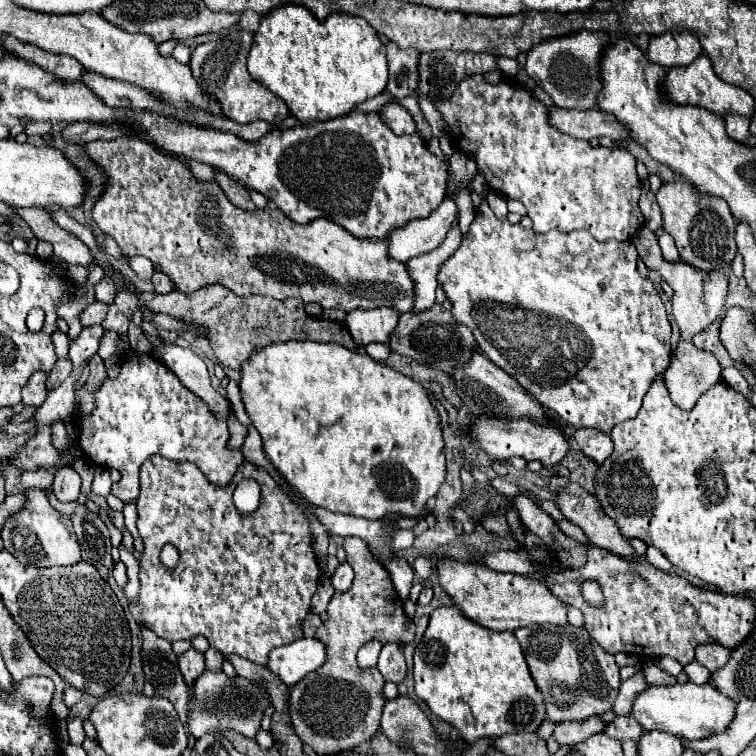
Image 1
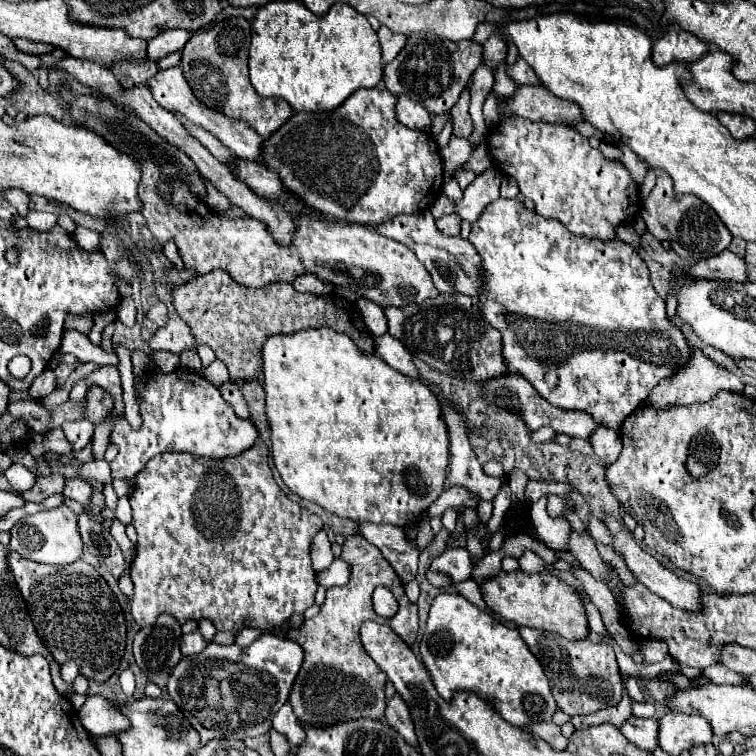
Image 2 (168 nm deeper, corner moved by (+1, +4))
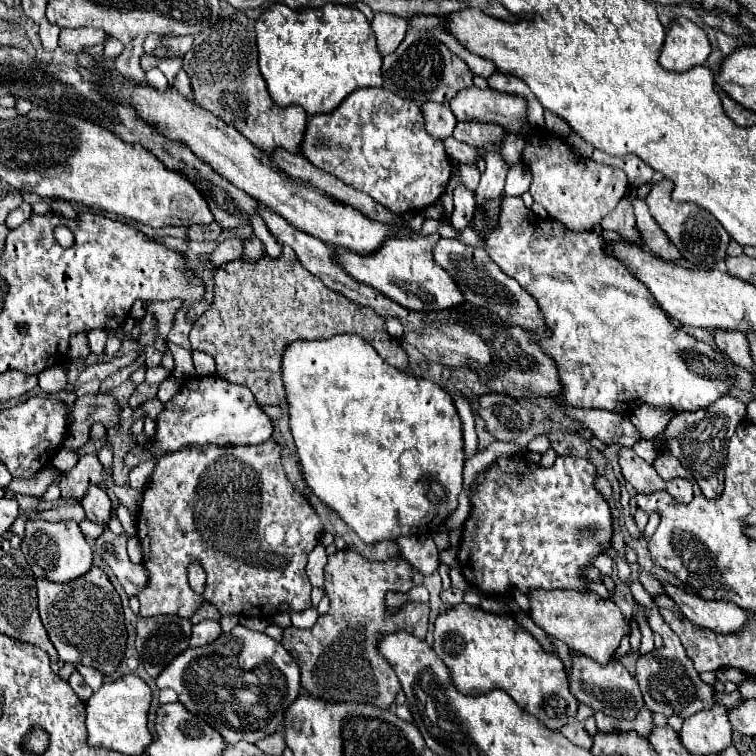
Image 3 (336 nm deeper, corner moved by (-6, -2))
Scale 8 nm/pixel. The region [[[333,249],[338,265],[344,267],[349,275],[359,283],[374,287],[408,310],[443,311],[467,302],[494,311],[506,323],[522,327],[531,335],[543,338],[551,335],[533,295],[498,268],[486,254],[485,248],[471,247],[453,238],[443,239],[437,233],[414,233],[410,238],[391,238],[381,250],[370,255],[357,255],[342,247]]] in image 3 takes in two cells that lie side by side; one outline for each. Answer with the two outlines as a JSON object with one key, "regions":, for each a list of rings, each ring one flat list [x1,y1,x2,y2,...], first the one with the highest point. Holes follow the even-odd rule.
{"regions":[[[414,233,410,238,391,238,375,254,357,255,353,251,333,247,338,265,344,267,349,275,380,291,402,307,419,312,443,311,459,307,465,302,454,278,434,260,435,244,442,237,437,234,420,235]],[[441,238,435,244,433,255,434,260,450,273,460,291,463,291,465,302,486,307,499,315,500,319,506,320,506,323,522,327,531,335,536,334,543,338,551,335,544,322,542,310,533,295,522,288,516,279,498,268,486,254,485,248,471,247,453,238]]]}

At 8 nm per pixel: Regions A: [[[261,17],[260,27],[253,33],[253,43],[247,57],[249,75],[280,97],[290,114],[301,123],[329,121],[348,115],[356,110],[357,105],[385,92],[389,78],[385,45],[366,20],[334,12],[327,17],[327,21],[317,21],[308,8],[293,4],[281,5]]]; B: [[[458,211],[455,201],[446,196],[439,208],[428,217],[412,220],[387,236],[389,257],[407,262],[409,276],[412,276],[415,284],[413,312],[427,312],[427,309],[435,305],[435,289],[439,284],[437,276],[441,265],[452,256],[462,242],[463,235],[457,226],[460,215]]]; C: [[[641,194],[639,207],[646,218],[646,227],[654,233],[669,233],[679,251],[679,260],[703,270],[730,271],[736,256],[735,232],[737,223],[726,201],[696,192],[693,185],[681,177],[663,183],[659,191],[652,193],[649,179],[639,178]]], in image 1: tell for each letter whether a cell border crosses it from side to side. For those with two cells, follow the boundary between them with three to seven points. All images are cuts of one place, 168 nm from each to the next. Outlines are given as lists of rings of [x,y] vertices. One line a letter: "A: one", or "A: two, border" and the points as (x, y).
A: one
B: two, border (456, 226), (454, 225), (430, 251), (413, 256), (407, 262)
C: two, border (655, 194), (661, 214), (662, 230)

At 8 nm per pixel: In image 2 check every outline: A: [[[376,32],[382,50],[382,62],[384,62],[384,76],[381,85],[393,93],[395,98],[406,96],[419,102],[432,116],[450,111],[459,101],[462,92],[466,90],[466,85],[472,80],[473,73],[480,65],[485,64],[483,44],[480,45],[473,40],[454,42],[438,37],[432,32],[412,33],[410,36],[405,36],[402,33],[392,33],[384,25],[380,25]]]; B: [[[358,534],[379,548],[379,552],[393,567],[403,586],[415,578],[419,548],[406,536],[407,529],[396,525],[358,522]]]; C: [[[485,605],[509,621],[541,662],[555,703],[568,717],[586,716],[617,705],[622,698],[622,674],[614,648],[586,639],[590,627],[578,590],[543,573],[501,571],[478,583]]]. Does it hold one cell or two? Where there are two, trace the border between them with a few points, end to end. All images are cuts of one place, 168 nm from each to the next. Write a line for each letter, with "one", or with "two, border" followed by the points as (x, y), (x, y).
A: two, border (408, 36), (401, 51), (392, 60), (384, 64)
B: one
C: two, border (518, 628), (528, 626), (530, 628), (557, 632), (570, 640), (585, 639)

